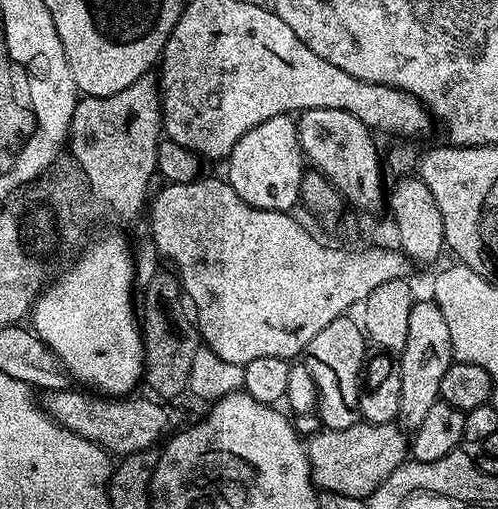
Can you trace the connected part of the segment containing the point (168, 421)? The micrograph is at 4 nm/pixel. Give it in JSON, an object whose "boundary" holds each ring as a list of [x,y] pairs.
{"boundary":[[[63,388],[57,392],[44,392],[42,396],[44,411],[47,412],[49,418],[54,422],[58,422],[66,430],[70,430],[72,433],[76,433],[88,441],[94,441],[105,451],[111,453],[113,457],[123,458],[138,451],[151,449],[156,444],[154,443],[155,440],[161,439],[160,441],[163,441],[173,431],[172,423],[176,420],[175,414],[170,409],[163,408],[162,405],[164,404],[157,402],[155,399],[152,399],[152,401],[132,400],[136,398],[109,398],[103,394],[89,394],[84,390],[76,390],[80,392],[72,391],[68,388]]]}

